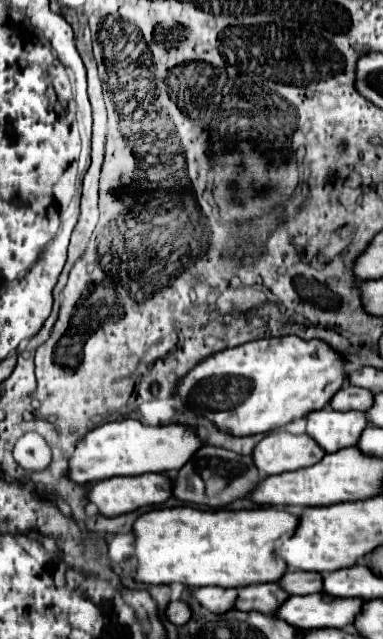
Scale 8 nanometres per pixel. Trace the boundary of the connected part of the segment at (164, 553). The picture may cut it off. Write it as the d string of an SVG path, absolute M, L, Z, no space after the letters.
M174 507L174 509L154 509L138 517L134 523L134 547L136 547L136 573L134 579L140 583L184 583L188 587L248 587L254 583L280 581L288 565L278 557L282 543L294 535L298 527L298 515L288 511L278 511L276 507L256 507L253 509L200 510L194 507Z

